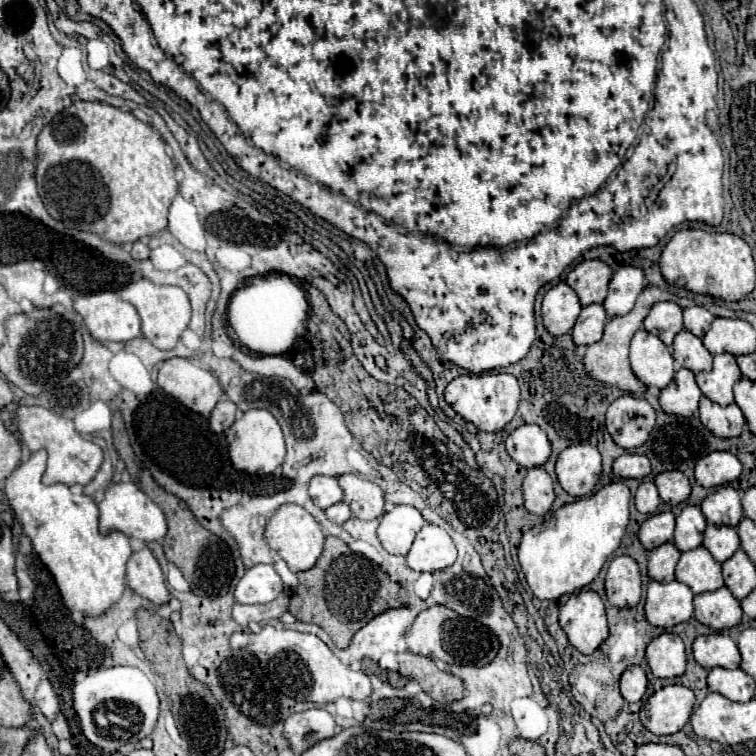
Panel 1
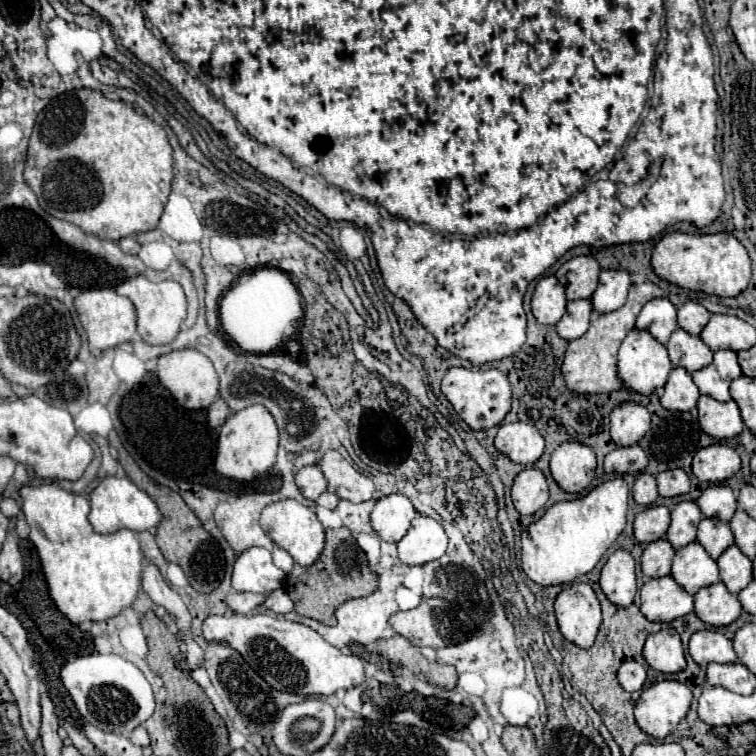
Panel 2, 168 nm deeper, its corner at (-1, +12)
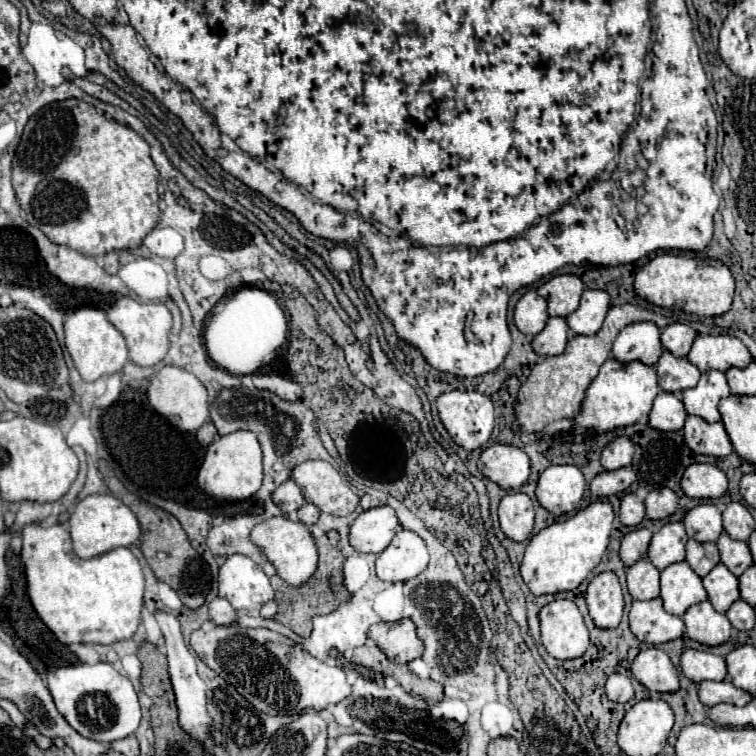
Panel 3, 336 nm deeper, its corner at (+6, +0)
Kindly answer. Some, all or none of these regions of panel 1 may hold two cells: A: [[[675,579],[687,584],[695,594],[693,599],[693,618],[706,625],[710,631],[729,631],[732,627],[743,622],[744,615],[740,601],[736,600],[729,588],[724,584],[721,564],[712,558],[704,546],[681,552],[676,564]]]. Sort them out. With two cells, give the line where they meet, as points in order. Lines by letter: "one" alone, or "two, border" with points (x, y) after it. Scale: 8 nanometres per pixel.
A: two, border (724, 585), (712, 591), (703, 591), (695, 595)

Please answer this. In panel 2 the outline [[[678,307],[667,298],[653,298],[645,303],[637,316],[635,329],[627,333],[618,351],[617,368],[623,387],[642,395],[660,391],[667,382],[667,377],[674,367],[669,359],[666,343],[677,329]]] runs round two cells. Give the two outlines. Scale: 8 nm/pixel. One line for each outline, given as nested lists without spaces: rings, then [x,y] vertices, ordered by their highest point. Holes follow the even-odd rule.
[[[653,298],[645,303],[637,316],[635,328],[647,330],[661,344],[666,344],[677,329],[678,307],[667,298]]]
[[[635,328],[623,339],[618,351],[617,368],[624,388],[642,395],[650,395],[653,391],[660,391],[666,384],[667,377],[673,367],[666,344],[658,342],[651,332]]]

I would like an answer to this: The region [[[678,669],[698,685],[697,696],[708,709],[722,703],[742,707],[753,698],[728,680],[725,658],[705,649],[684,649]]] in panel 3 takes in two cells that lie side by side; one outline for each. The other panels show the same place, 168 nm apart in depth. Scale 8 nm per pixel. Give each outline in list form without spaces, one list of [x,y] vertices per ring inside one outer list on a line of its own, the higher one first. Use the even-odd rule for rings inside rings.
[[[684,649],[679,667],[680,674],[700,685],[705,681],[723,681],[728,679],[727,664],[723,656],[716,656],[705,649]]]
[[[728,679],[701,682],[697,687],[697,696],[708,709],[722,703],[742,707],[753,698],[749,692],[736,688]]]

